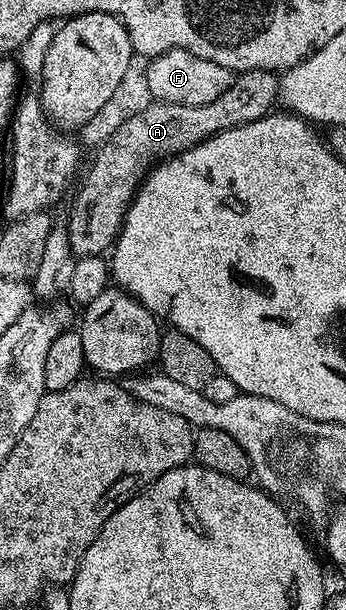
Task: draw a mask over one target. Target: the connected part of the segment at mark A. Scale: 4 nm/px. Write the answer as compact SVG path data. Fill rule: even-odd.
M253 69L237 74L228 91L223 91L207 105L173 105L151 100L150 105L144 106L139 113L120 122L114 134L99 147L86 173L86 182L79 187L70 205L70 218L64 221L75 258L105 254L118 240L122 220L148 167L174 157L220 131L228 131L266 116L275 108L279 97L279 74L268 69Z

